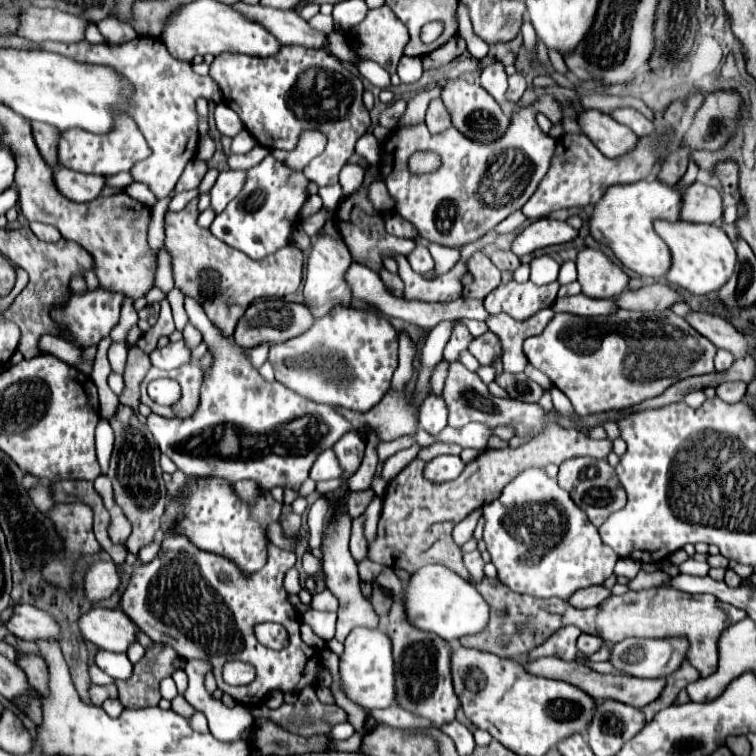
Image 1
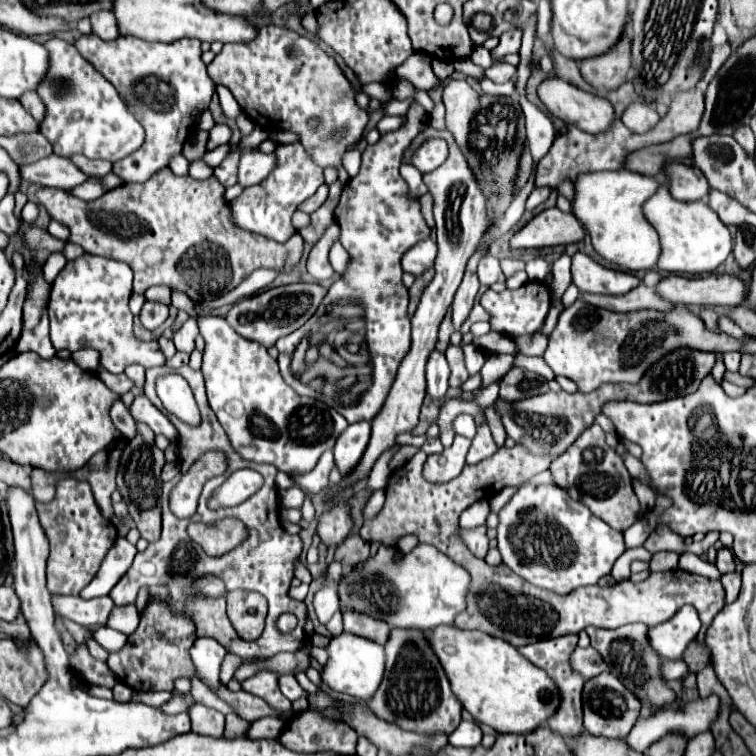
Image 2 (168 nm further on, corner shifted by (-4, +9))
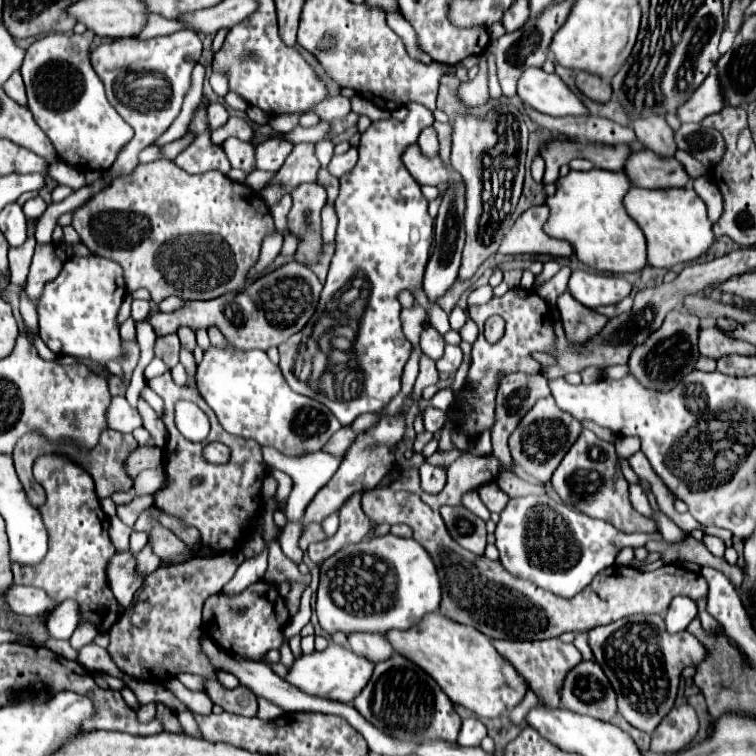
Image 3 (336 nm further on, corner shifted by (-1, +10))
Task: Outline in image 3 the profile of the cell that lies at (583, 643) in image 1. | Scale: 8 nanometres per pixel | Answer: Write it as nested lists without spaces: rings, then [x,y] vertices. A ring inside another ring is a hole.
[[[637,614],[629,618],[615,620],[605,626],[597,626],[589,630],[589,646],[593,650],[595,660],[601,664],[605,676],[609,678],[613,690],[617,692],[617,712],[637,730],[643,730],[651,734],[659,722],[669,714],[669,710],[675,704],[679,676],[685,666],[695,666],[707,656],[707,648],[691,636],[687,630],[665,636],[665,618],[661,614]]]

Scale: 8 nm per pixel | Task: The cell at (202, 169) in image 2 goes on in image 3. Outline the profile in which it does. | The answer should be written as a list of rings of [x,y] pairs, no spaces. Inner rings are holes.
[[[203,98],[203,104],[195,110],[193,120],[187,128],[187,132],[193,134],[193,142],[175,158],[175,164],[189,172],[189,174],[203,174],[209,170],[219,170],[227,174],[231,170],[231,164],[219,144],[211,142],[211,130],[207,122],[207,98]]]

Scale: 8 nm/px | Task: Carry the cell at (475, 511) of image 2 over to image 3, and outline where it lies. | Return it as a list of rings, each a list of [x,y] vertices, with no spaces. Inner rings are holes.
[[[471,490],[471,492],[467,492],[465,496],[463,496],[463,504],[465,504],[465,508],[469,508],[473,514],[477,514],[479,518],[483,518],[483,520],[489,520],[489,510],[485,508],[485,504],[481,502],[481,498],[479,498],[479,494],[477,494],[477,490]]]

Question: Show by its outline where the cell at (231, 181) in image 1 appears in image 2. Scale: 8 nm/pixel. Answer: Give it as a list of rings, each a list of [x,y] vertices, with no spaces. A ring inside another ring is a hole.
[[[256,149],[244,153],[238,163],[238,185],[250,187],[250,185],[260,183],[264,177],[268,177],[268,173],[274,169],[274,165],[276,165],[274,153],[266,155]]]

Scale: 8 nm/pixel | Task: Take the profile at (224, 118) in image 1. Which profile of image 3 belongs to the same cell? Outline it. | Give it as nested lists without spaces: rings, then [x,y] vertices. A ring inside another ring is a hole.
[[[213,72],[209,80],[211,80],[213,90],[215,90],[219,96],[225,96],[225,94],[229,92],[229,78],[227,78],[225,72]]]

